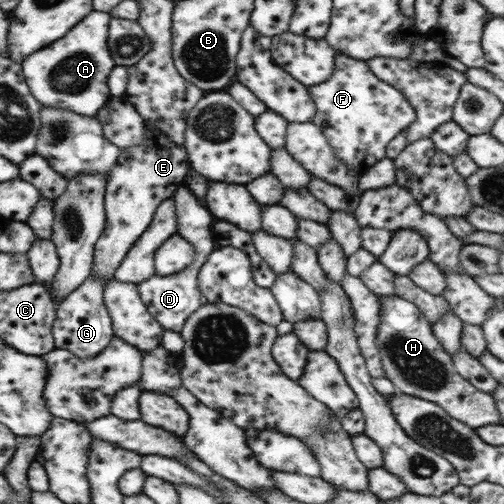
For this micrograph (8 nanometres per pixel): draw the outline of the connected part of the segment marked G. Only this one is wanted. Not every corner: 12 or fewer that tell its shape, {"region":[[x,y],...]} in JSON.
{"region":[[93,275],[57,305],[56,349],[94,358],[116,334]]}

